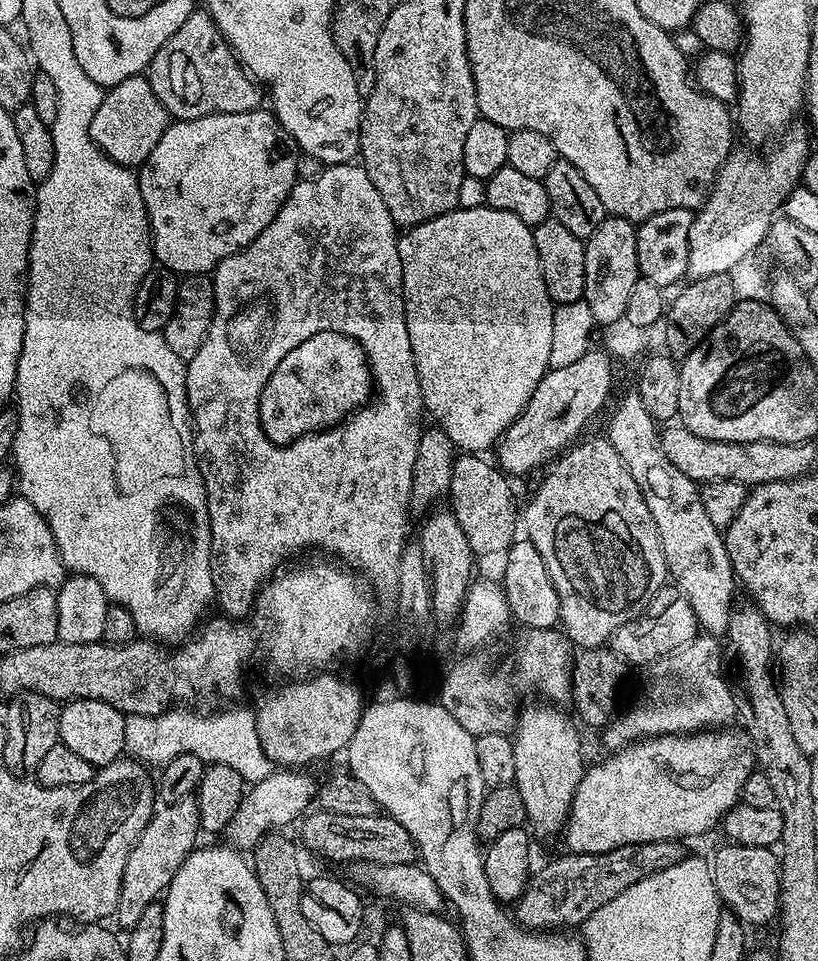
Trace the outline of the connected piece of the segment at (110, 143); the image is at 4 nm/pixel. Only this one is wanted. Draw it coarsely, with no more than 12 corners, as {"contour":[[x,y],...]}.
{"contour":[[147,75],[105,91],[92,141],[135,169],[170,117]]}

